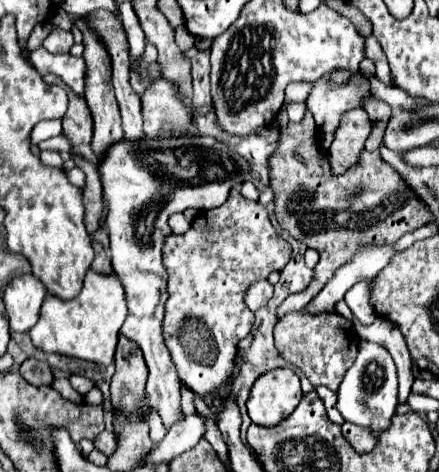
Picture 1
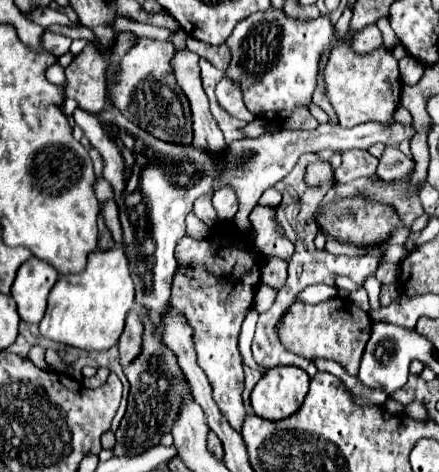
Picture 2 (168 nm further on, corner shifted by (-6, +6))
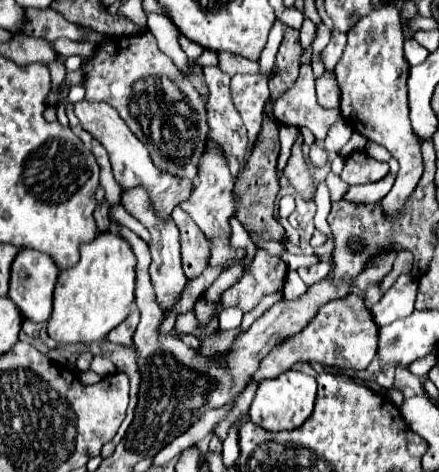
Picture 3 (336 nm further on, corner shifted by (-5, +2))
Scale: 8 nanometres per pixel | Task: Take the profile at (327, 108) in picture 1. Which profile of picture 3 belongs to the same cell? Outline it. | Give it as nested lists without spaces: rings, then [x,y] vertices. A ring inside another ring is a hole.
[[[395,2],[375,6],[349,32],[347,46],[335,66],[337,84],[341,88],[341,116],[361,136],[385,146],[399,162],[397,180],[391,192],[381,200],[389,214],[397,214],[403,202],[415,190],[421,174],[421,150],[409,122],[407,106],[407,74],[409,64],[403,58],[403,30]]]

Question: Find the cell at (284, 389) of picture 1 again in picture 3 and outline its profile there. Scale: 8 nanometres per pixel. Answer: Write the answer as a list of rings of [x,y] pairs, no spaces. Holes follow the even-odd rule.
[[[287,370],[287,372],[279,374],[277,378],[263,380],[263,382],[259,382],[257,394],[253,398],[253,404],[249,410],[249,420],[269,432],[297,428],[311,416],[313,404],[315,404],[315,392],[317,392],[315,378],[307,376],[303,372],[297,372],[297,370]]]

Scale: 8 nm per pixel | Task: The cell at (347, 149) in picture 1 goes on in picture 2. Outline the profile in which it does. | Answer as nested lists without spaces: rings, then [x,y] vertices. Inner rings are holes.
[[[346,150],[342,154],[342,166],[336,168],[336,182],[346,184],[362,176],[376,174],[378,158],[374,158],[368,150]]]

